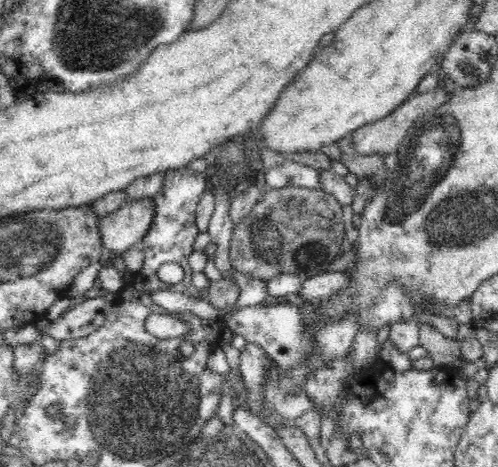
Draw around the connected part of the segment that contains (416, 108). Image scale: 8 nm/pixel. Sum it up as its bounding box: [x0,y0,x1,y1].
[352,87,449,160]

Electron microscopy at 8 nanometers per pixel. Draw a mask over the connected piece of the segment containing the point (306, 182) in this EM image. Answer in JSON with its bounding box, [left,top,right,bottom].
[264,158,320,190]

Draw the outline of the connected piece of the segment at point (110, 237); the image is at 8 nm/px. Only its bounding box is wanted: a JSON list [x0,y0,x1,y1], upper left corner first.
[99,198,153,256]

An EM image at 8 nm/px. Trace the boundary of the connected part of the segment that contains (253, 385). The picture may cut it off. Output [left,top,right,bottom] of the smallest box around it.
[238,342,267,415]

